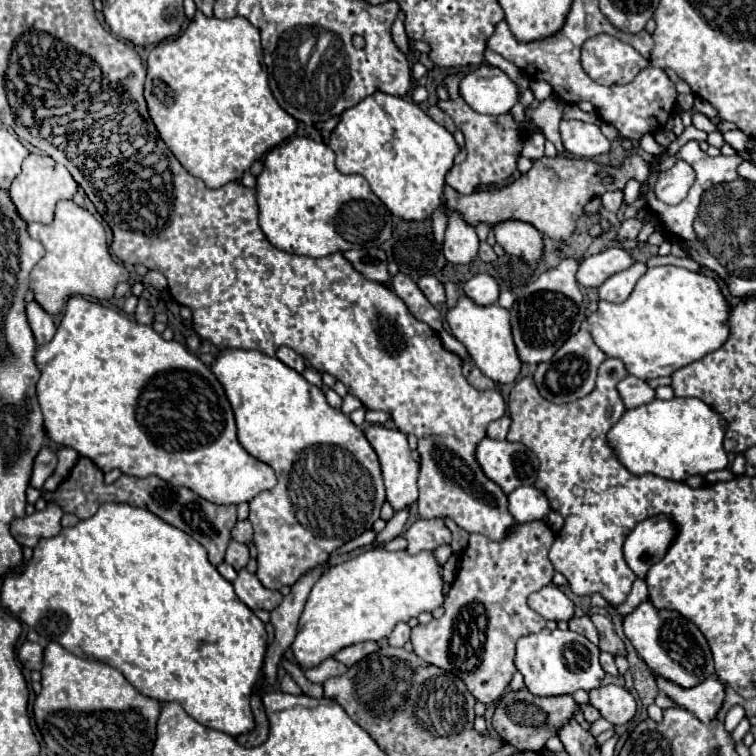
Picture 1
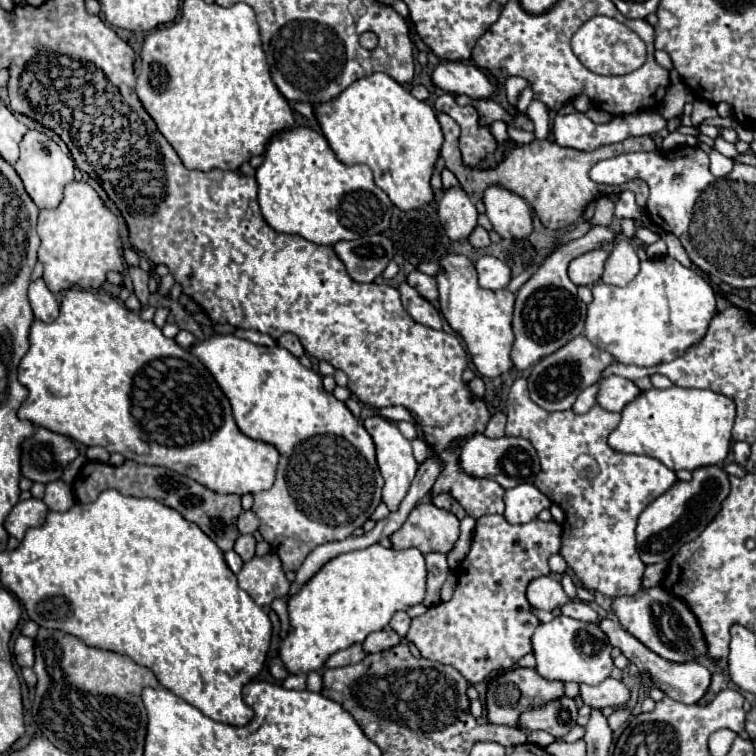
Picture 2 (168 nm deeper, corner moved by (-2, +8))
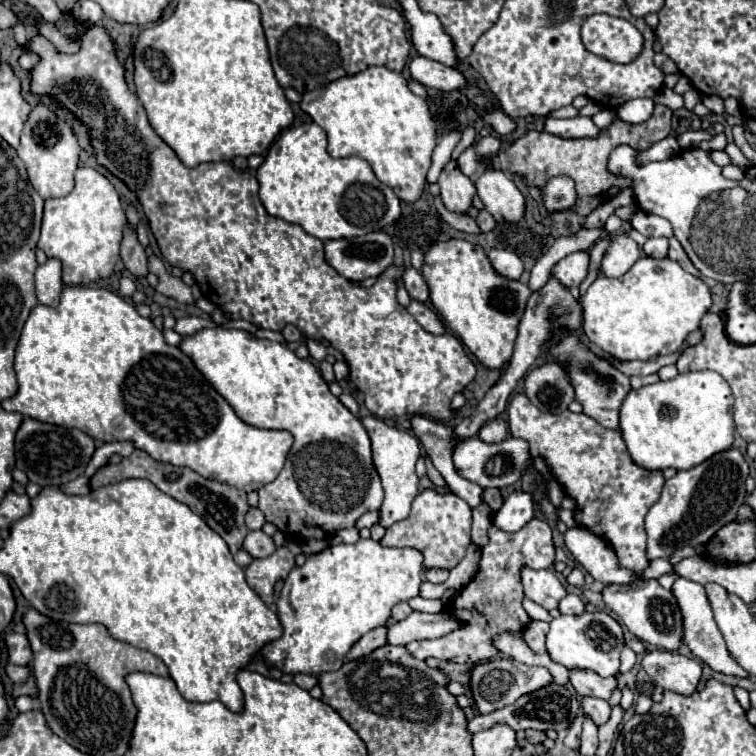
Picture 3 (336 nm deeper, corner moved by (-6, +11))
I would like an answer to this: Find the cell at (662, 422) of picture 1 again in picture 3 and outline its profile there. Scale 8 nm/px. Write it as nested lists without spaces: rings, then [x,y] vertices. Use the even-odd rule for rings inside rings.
[[[688,372],[672,380],[630,390],[620,408],[620,430],[636,466],[646,470],[690,470],[734,442],[732,392],[718,372]]]

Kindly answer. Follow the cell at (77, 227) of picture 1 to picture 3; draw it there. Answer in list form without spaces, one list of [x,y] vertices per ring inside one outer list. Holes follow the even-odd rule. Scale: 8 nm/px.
[[[80,166],[76,170],[74,190],[64,198],[48,198],[46,200],[38,248],[42,248],[48,258],[62,260],[62,280],[66,286],[88,284],[98,278],[108,278],[114,272],[114,266],[120,260],[120,240],[122,240],[124,226],[126,226],[126,216],[124,216],[122,202],[120,202],[116,188],[98,170],[94,170],[90,166]]]

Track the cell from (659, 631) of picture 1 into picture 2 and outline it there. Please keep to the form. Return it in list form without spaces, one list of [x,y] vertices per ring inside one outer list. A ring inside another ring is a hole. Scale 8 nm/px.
[[[654,587],[650,591],[640,589],[632,597],[618,597],[614,599],[612,609],[628,633],[632,633],[650,651],[668,661],[688,663],[706,655],[706,641],[702,639],[704,635],[694,613],[688,609],[684,601],[672,597],[664,587]]]

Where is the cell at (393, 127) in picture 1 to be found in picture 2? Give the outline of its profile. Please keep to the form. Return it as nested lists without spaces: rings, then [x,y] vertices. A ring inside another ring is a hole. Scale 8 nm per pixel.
[[[374,73],[354,81],[338,99],[314,105],[314,111],[334,155],[344,165],[368,165],[374,173],[374,183],[398,209],[420,209],[434,201],[430,179],[440,157],[444,133],[426,101],[418,101],[386,73]]]

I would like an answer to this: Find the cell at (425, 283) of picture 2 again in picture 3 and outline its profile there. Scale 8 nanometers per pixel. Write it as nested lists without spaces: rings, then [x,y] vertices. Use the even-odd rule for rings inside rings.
[[[408,268],[402,280],[404,280],[404,286],[406,286],[412,300],[428,302],[428,286],[426,286],[422,274],[416,268]]]

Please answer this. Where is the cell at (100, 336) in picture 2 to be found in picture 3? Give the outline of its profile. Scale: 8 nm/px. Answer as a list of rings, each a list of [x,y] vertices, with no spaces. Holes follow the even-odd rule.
[[[66,286],[60,294],[60,304],[56,308],[52,306],[44,306],[44,304],[36,304],[34,310],[30,312],[18,346],[16,346],[16,356],[14,356],[14,370],[18,376],[18,390],[12,398],[2,400],[2,408],[10,410],[10,412],[20,412],[22,416],[34,418],[34,420],[42,420],[48,424],[58,424],[64,428],[82,428],[82,432],[86,432],[88,436],[94,436],[94,440],[100,442],[114,442],[114,440],[132,440],[136,444],[136,448],[148,452],[154,460],[158,462],[168,462],[168,464],[176,464],[176,466],[186,466],[192,468],[194,472],[198,472],[200,476],[208,478],[208,480],[218,480],[218,482],[226,482],[234,488],[240,488],[244,492],[252,492],[252,490],[260,490],[262,486],[266,486],[268,482],[272,482],[280,470],[284,468],[286,456],[292,448],[294,436],[286,430],[266,430],[266,428],[256,428],[250,426],[246,422],[242,422],[232,406],[206,382],[206,378],[198,372],[198,368],[192,364],[192,360],[178,348],[178,346],[168,346],[164,342],[162,332],[152,324],[150,318],[142,318],[134,304],[124,300],[120,294],[114,294],[106,288],[90,288],[90,286]]]

